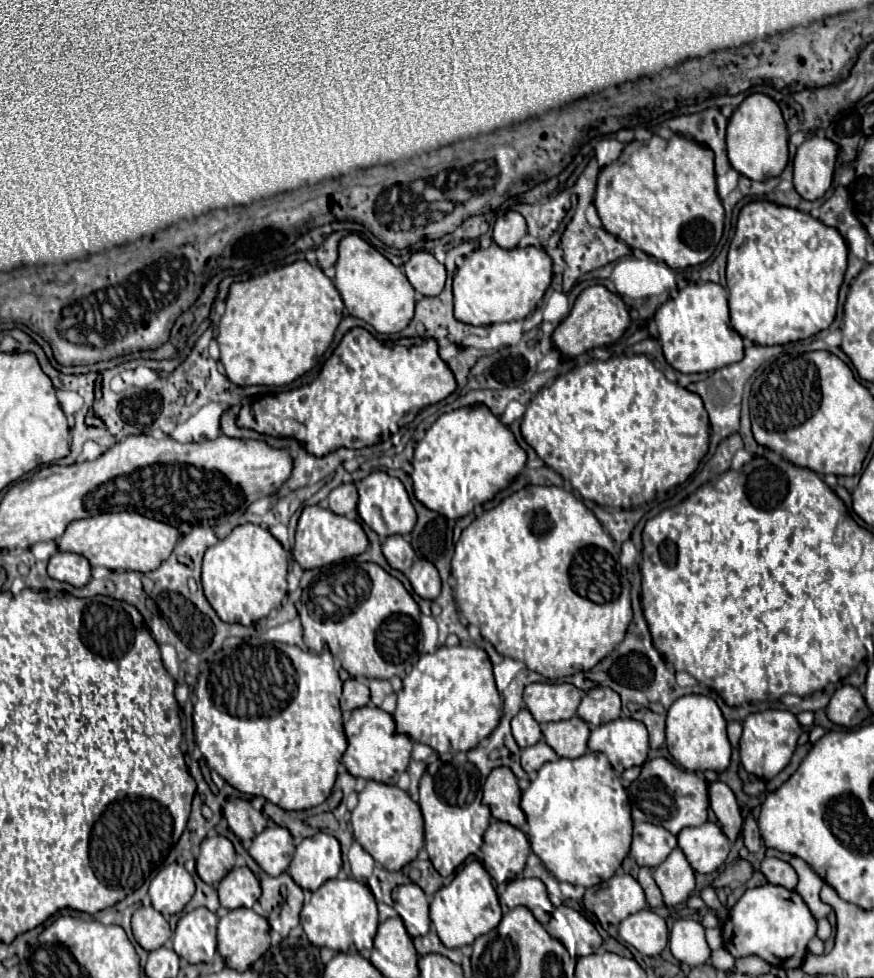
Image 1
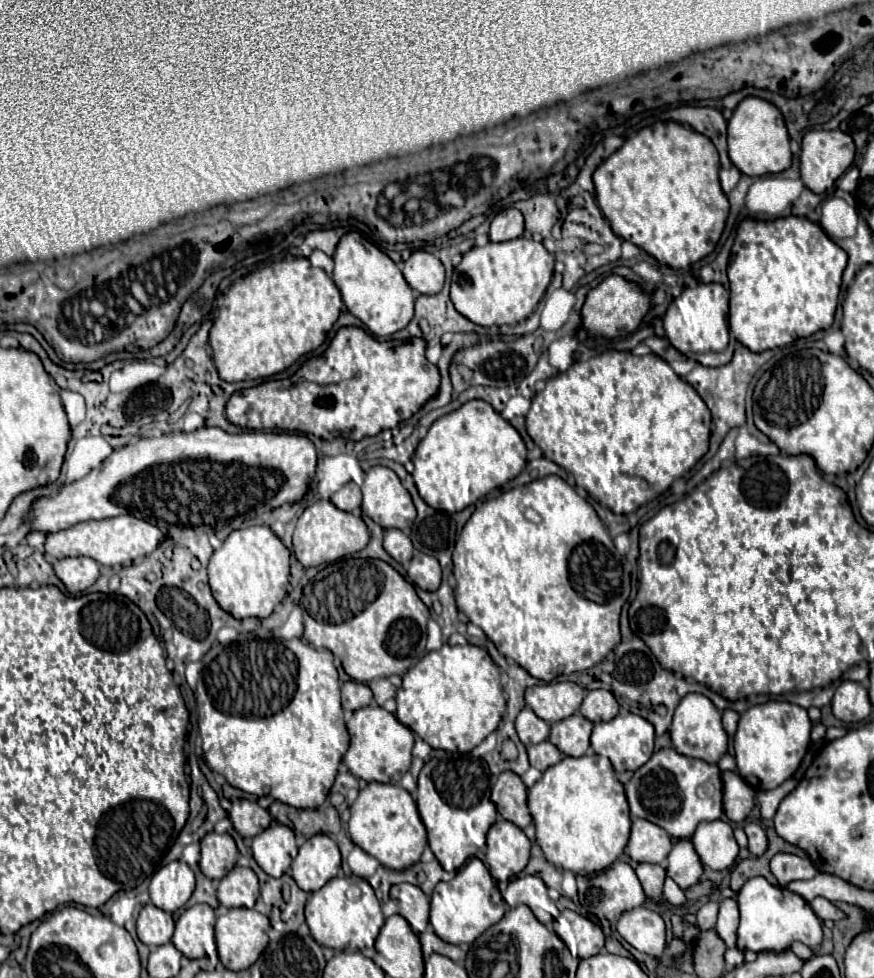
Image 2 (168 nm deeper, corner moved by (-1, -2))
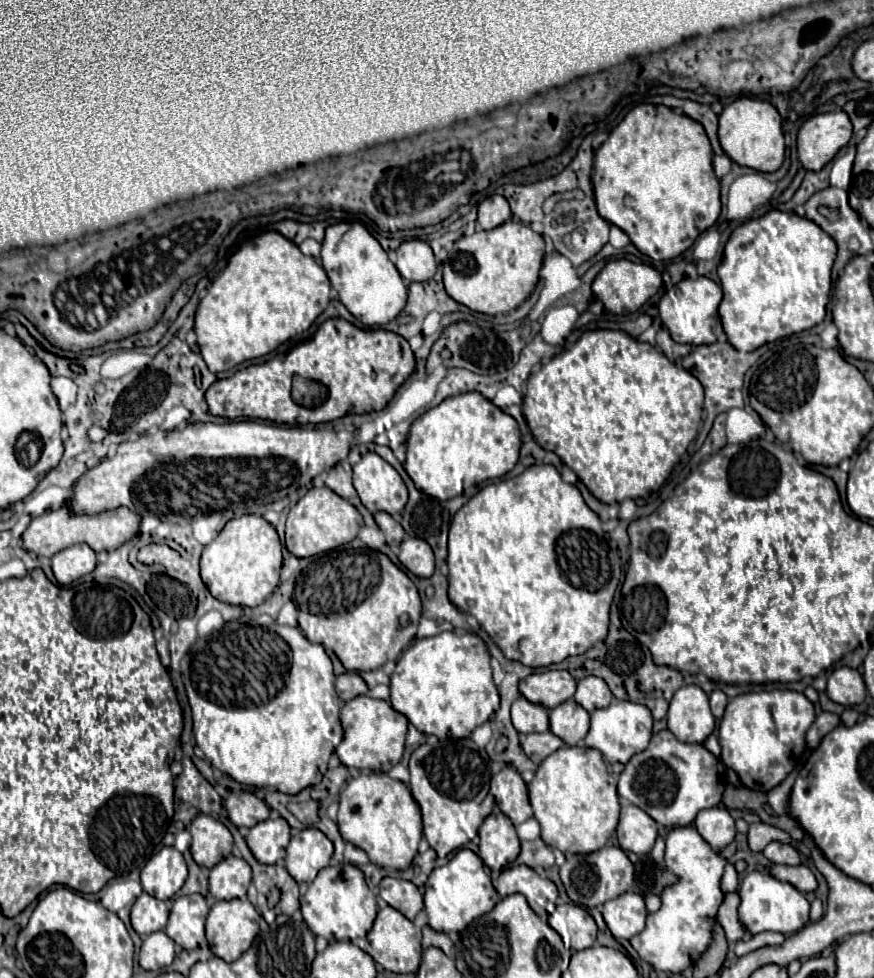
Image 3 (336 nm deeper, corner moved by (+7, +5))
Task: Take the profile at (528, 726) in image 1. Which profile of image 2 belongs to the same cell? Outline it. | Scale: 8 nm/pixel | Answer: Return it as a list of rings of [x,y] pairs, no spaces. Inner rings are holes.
[[[525,707],[517,719],[515,719],[515,729],[523,745],[533,745],[541,743],[549,737],[549,723],[539,719],[529,707]]]

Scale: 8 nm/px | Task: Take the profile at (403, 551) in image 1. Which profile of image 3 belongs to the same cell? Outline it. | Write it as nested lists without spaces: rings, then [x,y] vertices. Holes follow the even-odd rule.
[[[377,512],[377,514],[375,514],[375,522],[377,522],[377,526],[383,530],[383,534],[385,534],[385,538],[387,538],[387,544],[389,544],[391,548],[397,548],[397,546],[401,544],[401,540],[405,538],[405,530],[401,528],[401,524],[399,524],[393,516],[389,516],[389,514],[385,514],[385,512]]]

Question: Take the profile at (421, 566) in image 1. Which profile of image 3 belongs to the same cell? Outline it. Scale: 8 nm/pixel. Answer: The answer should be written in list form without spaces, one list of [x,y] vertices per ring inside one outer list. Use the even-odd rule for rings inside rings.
[[[405,538],[401,542],[399,562],[411,570],[415,576],[429,578],[435,568],[435,558],[431,546],[421,538]]]

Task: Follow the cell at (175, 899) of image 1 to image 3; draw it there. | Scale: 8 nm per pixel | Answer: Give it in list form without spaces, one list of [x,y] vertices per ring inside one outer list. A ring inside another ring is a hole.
[[[173,846],[161,848],[141,870],[141,884],[147,894],[159,900],[173,898],[187,880],[183,854]]]

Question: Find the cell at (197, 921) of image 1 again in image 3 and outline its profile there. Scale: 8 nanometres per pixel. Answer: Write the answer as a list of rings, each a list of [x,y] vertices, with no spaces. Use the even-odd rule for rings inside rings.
[[[201,894],[179,896],[173,902],[167,922],[167,936],[181,948],[199,948],[205,942],[205,918],[209,912],[206,898]]]

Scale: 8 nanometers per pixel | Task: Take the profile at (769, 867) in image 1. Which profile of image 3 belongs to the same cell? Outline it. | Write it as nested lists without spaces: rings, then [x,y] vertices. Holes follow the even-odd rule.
[[[769,842],[763,850],[763,854],[773,862],[773,864],[789,864],[789,866],[797,866],[801,864],[801,856],[799,852],[789,846],[789,844],[781,844],[781,842]]]

